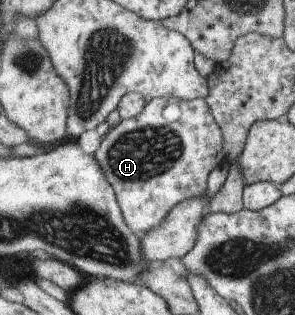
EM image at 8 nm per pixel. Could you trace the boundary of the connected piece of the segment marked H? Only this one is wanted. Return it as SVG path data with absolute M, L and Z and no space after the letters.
M153 97L137 116L121 119L101 137L94 157L106 175L106 181L112 186L124 222L139 237L159 225L167 211L177 203L201 198L207 174L225 161L222 132L202 98Z

